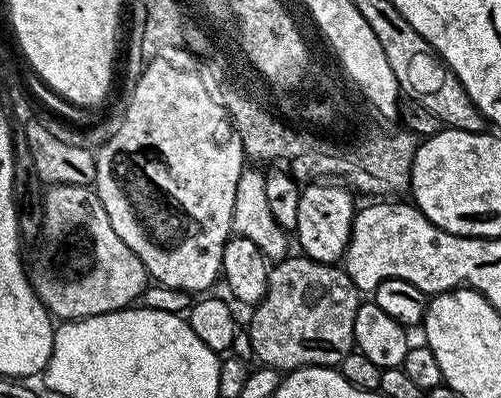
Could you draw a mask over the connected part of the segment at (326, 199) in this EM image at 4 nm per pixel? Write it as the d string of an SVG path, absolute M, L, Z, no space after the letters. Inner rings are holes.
M311 182L302 189L301 202L297 206L297 226L293 230L294 235L299 235L302 255L322 264L334 265L346 257L357 211L354 198L346 187L334 182Z

